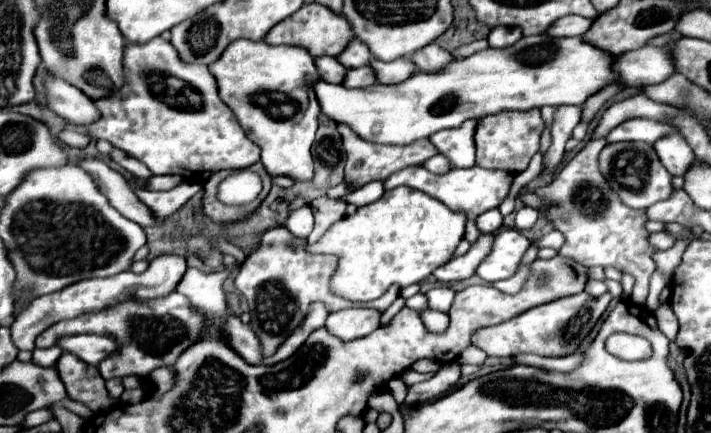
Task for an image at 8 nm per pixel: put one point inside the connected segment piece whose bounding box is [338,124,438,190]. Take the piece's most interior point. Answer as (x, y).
(365, 161)

